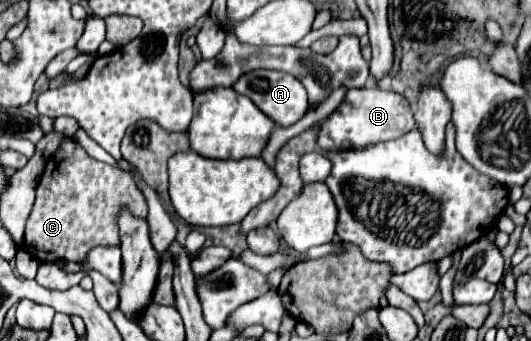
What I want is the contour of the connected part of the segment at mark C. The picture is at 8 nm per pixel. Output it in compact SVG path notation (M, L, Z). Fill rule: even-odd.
M64 138L62 146L48 158L42 178L36 188L36 204L26 224L24 246L26 250L38 258L40 262L86 262L86 254L94 246L120 246L120 232L118 232L118 212L122 208L130 208L130 214L138 218L148 216L148 204L142 192L136 188L132 176L122 172L110 164L92 160L84 148L74 138Z

